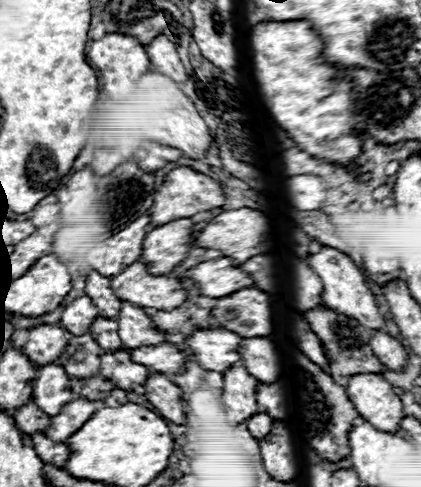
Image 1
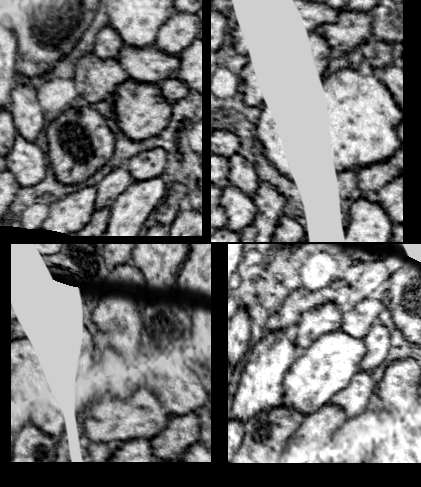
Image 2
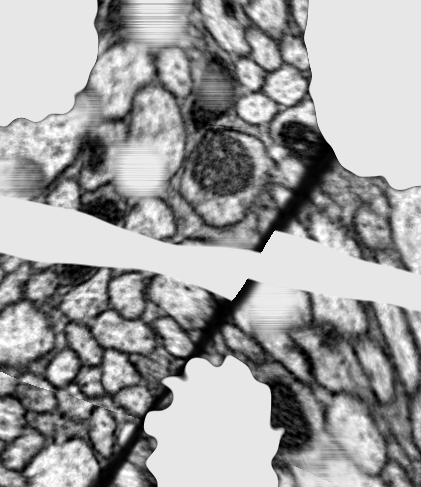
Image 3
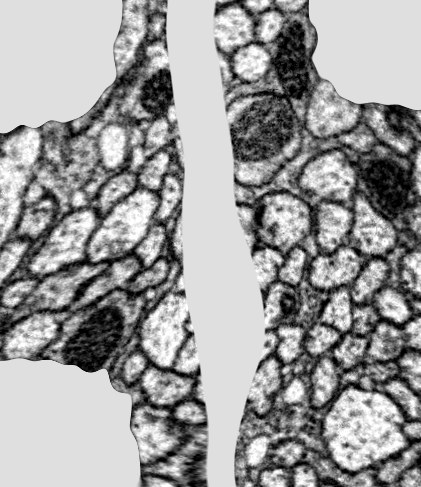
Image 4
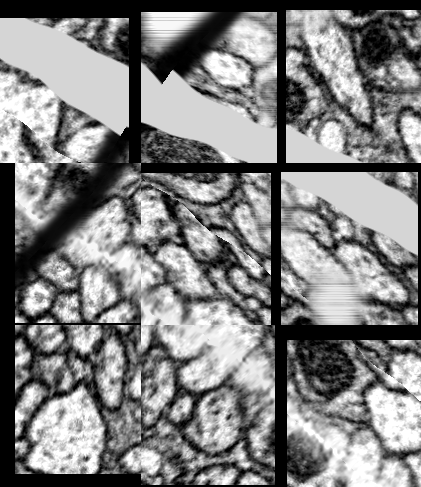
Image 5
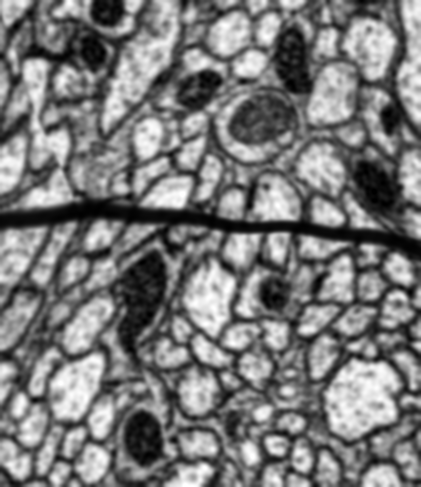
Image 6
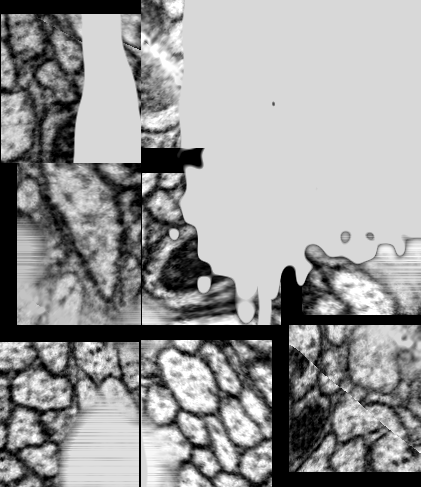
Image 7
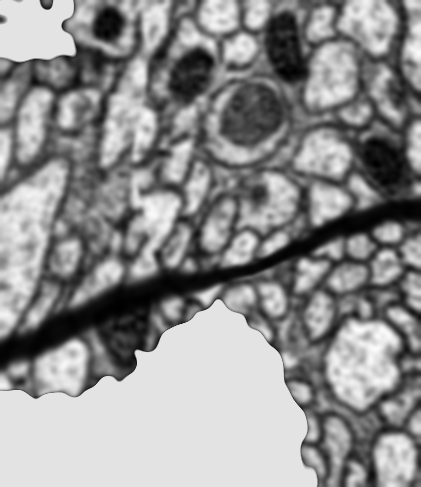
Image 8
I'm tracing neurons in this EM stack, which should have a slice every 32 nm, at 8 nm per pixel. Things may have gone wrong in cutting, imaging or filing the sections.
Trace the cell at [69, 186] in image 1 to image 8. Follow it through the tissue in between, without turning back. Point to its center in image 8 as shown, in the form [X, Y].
[420, 136]

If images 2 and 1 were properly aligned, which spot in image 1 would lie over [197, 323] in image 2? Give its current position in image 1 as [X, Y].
[90, 183]

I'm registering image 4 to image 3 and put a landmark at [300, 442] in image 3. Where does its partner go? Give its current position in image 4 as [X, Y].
[74, 357]

